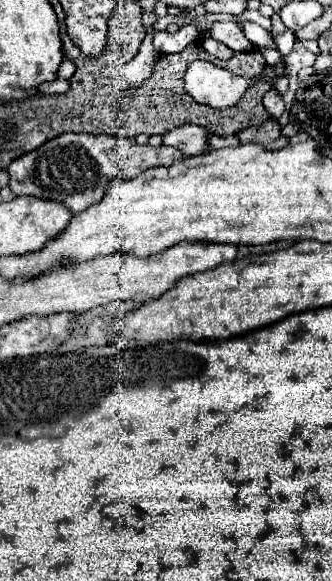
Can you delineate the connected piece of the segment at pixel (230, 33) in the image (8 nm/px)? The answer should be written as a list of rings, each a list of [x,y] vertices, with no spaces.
[[[217,22],[213,24],[211,34],[215,40],[223,42],[233,52],[249,52],[253,48],[253,44],[243,36],[243,30],[235,22],[225,22],[225,24]]]

